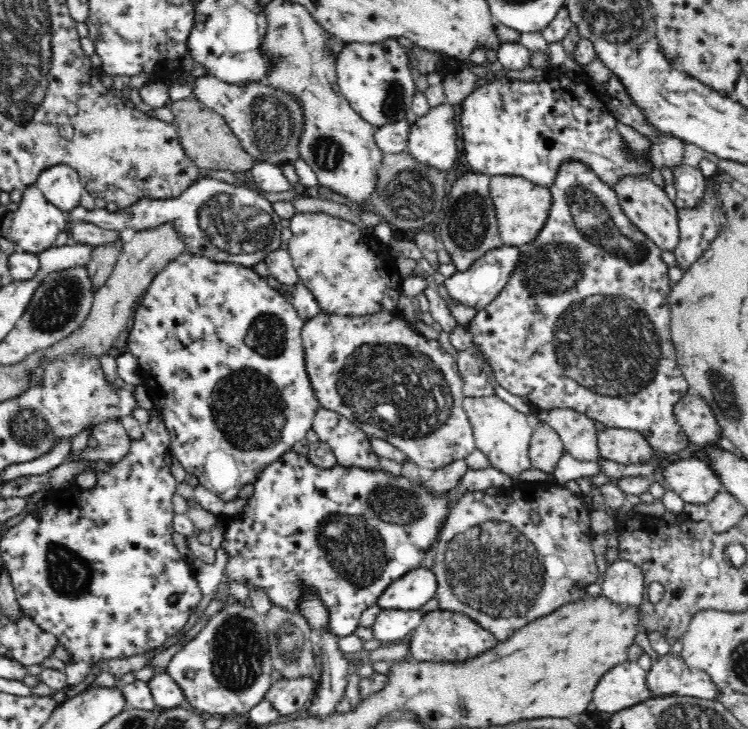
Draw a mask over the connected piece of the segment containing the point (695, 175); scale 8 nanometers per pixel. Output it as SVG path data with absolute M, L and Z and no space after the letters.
M678 165L672 169L676 188L676 199L673 201L677 210L696 208L706 194L707 178L702 175L700 168Z

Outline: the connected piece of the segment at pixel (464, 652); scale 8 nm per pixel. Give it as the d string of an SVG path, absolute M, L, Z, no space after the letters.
M436 609L423 614L421 623L411 632L409 642L410 657L419 662L461 663L472 660L480 652L494 648L496 638L472 617L462 612Z

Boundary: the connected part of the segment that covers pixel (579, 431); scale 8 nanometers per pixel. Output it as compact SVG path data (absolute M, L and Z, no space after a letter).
M568 407L532 412L541 422L552 427L561 438L565 453L579 461L593 461L600 457L594 420Z

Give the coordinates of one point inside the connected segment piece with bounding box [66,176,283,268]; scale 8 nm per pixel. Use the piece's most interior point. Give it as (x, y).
(223, 222)

